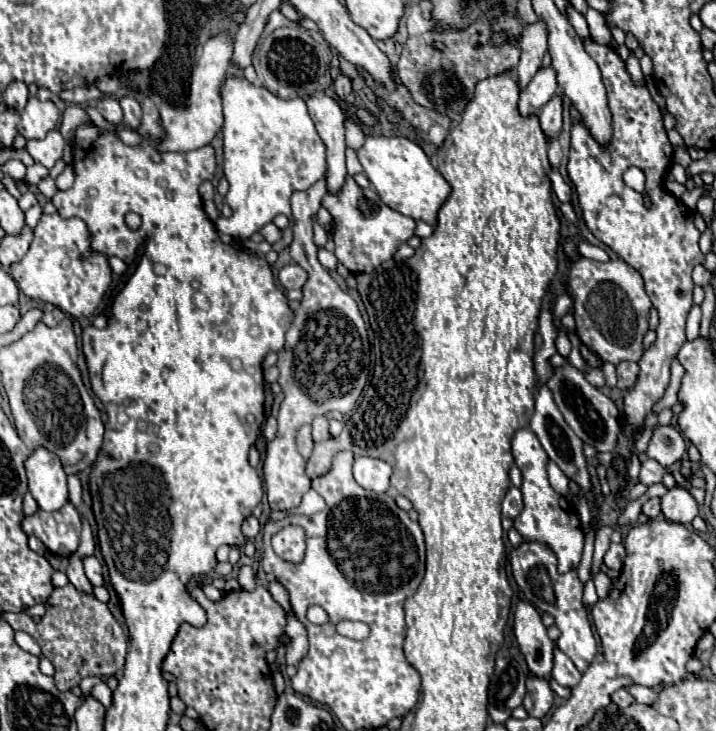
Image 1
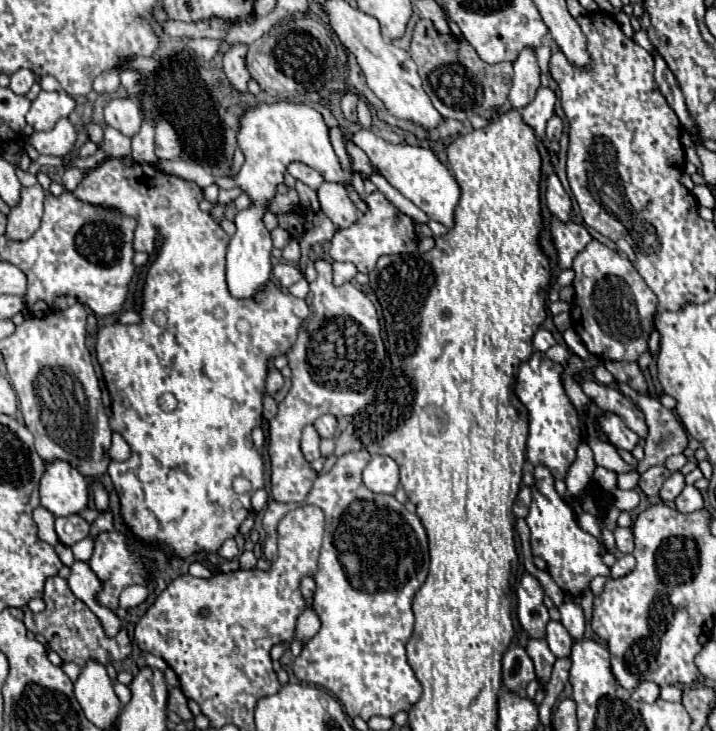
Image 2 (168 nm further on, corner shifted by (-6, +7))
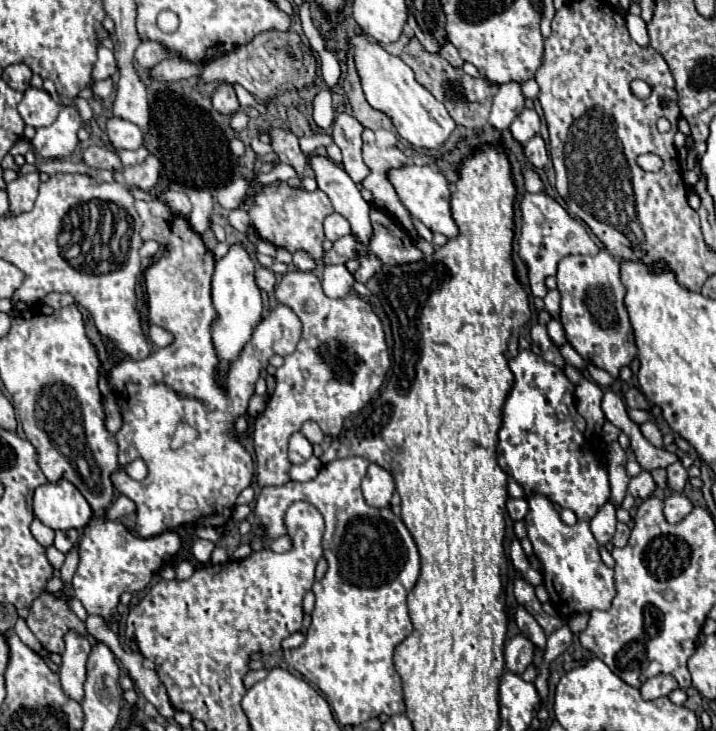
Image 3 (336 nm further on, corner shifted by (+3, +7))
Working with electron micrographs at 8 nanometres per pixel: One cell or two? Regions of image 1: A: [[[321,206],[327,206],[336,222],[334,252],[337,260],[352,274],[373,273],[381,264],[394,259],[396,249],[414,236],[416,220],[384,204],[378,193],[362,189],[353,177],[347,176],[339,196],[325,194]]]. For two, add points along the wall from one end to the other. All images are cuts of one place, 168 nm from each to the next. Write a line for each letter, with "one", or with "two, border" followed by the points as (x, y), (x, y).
A: one

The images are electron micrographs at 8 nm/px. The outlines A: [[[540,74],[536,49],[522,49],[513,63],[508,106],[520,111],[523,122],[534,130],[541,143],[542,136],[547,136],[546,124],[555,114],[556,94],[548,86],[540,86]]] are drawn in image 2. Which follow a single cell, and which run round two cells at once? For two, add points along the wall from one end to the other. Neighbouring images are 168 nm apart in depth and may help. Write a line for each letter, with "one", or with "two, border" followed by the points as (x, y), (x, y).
A: two, border (539, 85), (535, 90), (533, 98), (518, 110)

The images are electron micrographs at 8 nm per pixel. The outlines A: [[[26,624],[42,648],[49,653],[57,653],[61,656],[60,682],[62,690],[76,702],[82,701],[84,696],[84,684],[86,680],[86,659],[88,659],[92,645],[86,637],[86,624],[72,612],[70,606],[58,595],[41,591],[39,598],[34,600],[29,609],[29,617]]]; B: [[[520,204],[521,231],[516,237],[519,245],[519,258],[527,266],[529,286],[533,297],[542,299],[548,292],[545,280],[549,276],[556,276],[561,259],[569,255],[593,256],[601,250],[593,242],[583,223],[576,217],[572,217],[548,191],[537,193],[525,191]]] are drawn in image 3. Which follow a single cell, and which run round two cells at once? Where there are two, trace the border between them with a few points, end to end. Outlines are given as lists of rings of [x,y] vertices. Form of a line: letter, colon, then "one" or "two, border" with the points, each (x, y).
A: two, border (85, 635), (71, 628), (63, 636), (64, 648), (60, 655)
B: one

